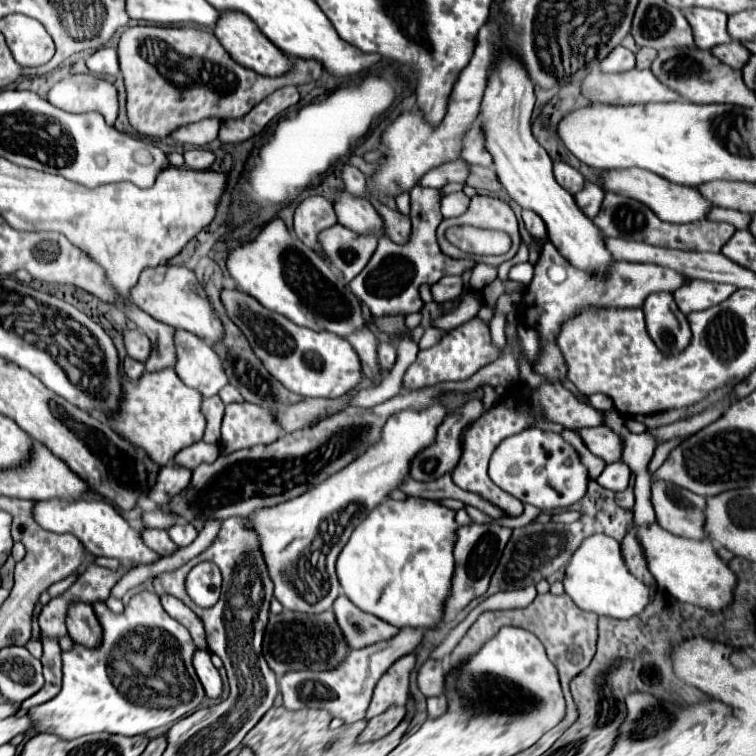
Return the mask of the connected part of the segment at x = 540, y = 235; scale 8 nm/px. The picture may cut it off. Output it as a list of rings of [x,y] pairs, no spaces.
[[[522,210],[522,220],[526,224],[526,230],[538,238],[538,240],[546,240],[548,238],[548,230],[546,230],[546,224],[542,222],[542,218],[530,210]]]

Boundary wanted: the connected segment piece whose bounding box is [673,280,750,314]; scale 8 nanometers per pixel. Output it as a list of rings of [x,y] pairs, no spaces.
[[[688,280],[678,290],[674,290],[673,296],[680,308],[680,312],[690,314],[698,310],[712,308],[720,302],[724,302],[734,290],[750,290],[750,288],[734,288],[732,284],[718,284],[718,282],[706,282],[706,280]]]

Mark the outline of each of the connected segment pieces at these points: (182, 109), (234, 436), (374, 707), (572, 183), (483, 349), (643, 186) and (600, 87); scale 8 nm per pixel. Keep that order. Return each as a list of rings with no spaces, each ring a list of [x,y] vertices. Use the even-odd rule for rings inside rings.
[[[128,28],[120,36],[118,60],[128,92],[128,120],[140,134],[156,138],[204,118],[242,118],[274,88],[296,82],[294,74],[280,78],[254,74],[234,62],[212,32],[200,28]]]
[[[230,404],[222,420],[220,452],[236,452],[242,448],[270,444],[280,436],[272,412],[256,404]]]
[[[414,654],[402,656],[400,660],[396,660],[394,666],[388,668],[388,672],[380,678],[380,682],[374,688],[368,716],[382,714],[390,706],[406,706],[406,702],[408,702],[408,678],[410,678],[412,668],[414,668]]]
[[[554,162],[554,176],[556,176],[556,182],[562,188],[566,188],[570,194],[576,194],[578,190],[582,190],[584,176],[572,166],[568,166],[566,162]]]
[[[472,318],[470,322],[450,330],[442,338],[442,342],[438,342],[436,346],[428,348],[428,350],[420,350],[416,362],[404,374],[404,386],[422,388],[422,386],[440,384],[440,382],[446,382],[446,380],[468,380],[482,366],[486,366],[492,360],[496,360],[498,352],[500,350],[490,344],[488,324],[484,324],[480,318]]]
[[[630,168],[626,172],[602,172],[600,184],[602,184],[604,190],[620,192],[624,196],[630,196],[630,198],[646,204],[664,222],[690,224],[690,222],[706,220],[708,214],[710,214],[710,210],[714,208],[714,202],[710,202],[708,198],[704,198],[696,188],[664,180],[658,174],[652,174],[652,172],[646,172],[646,170],[638,170],[638,168]]]
[[[632,68],[630,72],[622,72],[622,74],[602,74],[602,72],[592,72],[590,76],[586,76],[584,84],[582,84],[582,94],[598,104],[618,104],[618,106],[628,106],[628,104],[648,104],[648,102],[674,102],[680,100],[680,94],[670,90],[668,86],[664,86],[654,74],[652,70],[638,70]]]

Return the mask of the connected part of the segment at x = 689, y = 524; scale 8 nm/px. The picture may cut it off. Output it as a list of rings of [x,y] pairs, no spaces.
[[[654,484],[652,504],[656,510],[656,522],[664,530],[692,540],[708,538],[704,518],[706,500],[702,496],[674,484]]]

